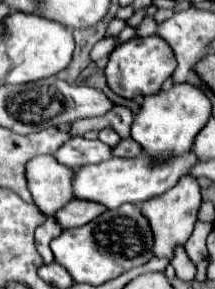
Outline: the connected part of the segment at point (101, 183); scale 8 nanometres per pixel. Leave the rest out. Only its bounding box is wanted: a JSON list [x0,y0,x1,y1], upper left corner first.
[73,152,197,210]

